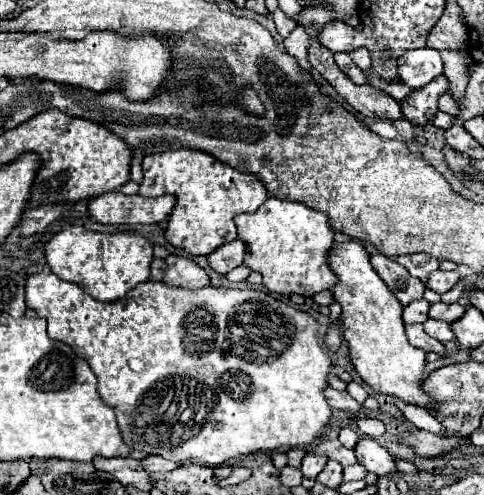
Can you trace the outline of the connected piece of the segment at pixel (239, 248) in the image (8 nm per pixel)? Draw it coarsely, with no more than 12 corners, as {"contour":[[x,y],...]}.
{"contour":[[235,238],[207,256],[209,266],[227,274],[243,264],[245,244]]}

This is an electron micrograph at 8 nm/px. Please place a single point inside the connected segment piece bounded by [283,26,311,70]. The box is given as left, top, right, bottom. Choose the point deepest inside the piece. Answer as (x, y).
(296, 43)

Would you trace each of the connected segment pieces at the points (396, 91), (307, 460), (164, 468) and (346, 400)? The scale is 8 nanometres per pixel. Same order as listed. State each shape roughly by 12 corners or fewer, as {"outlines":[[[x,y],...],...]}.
{"outlines":[[[367,76],[367,82],[393,96],[397,102],[413,92],[407,84],[387,84],[377,76]],[[307,454],[301,472],[315,478],[327,464],[325,454]],[[163,456],[143,460],[147,472],[169,472],[179,466]],[[325,390],[331,408],[359,414],[363,406],[347,392]]]}

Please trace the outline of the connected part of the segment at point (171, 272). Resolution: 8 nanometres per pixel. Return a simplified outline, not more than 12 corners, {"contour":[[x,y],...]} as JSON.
{"contour":[[167,256],[163,282],[203,288],[207,272],[187,256]]}

